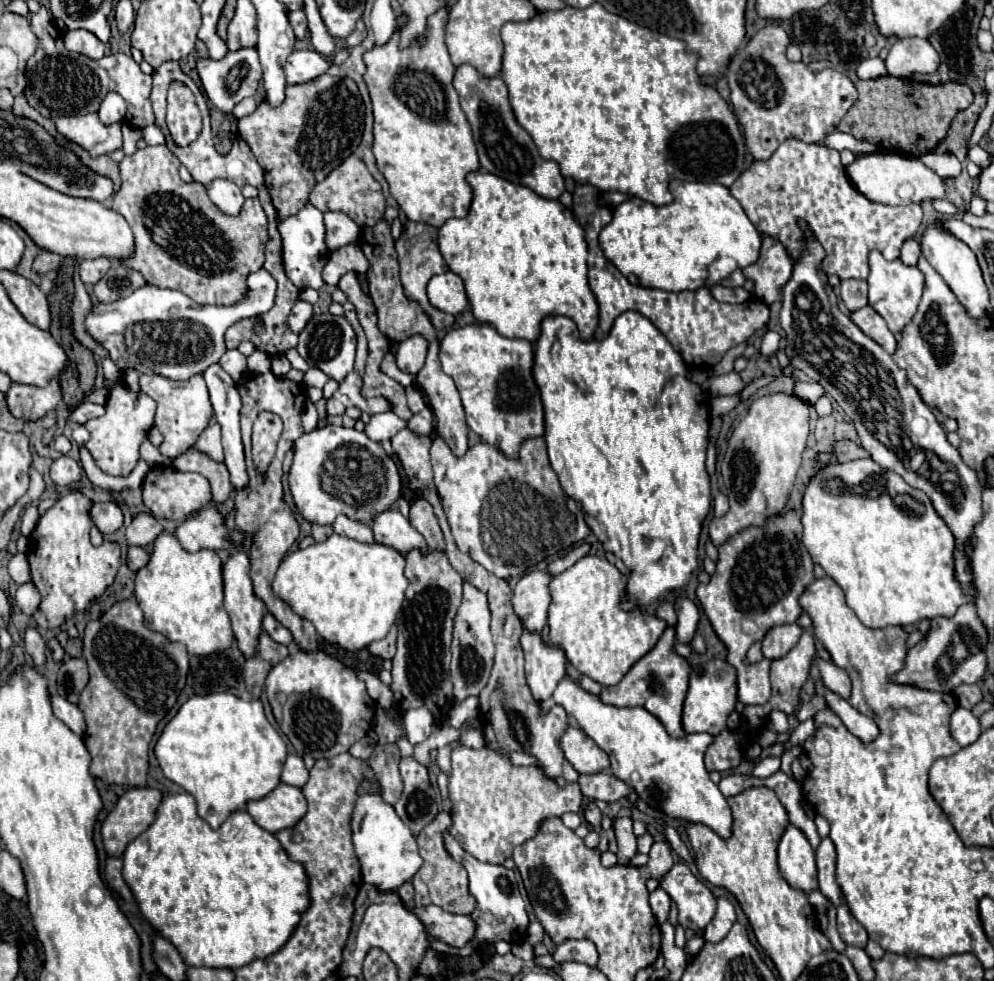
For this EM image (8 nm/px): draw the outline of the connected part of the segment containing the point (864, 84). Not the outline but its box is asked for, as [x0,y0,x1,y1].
[837,72,973,156]

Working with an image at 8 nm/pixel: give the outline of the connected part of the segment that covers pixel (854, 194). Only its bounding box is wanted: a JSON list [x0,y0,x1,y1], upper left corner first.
[729,138,921,280]

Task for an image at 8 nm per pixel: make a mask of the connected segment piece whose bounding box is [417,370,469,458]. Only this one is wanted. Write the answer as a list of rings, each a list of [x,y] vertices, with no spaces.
[[[421,370],[417,374],[417,384],[423,388],[429,408],[433,410],[437,434],[449,444],[457,458],[465,456],[469,448],[469,428],[465,424],[465,412],[455,382],[441,370]]]

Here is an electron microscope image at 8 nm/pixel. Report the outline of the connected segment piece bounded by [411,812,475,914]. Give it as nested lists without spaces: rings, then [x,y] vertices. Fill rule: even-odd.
[[[439,812],[437,818],[431,822],[431,826],[425,826],[417,836],[417,846],[419,846],[419,856],[423,858],[423,866],[411,880],[415,888],[415,906],[421,908],[421,906],[435,904],[451,914],[471,914],[475,908],[475,900],[467,888],[467,872],[459,862],[455,862],[445,852],[445,846],[443,846],[443,832],[449,826],[451,826],[451,814]]]

